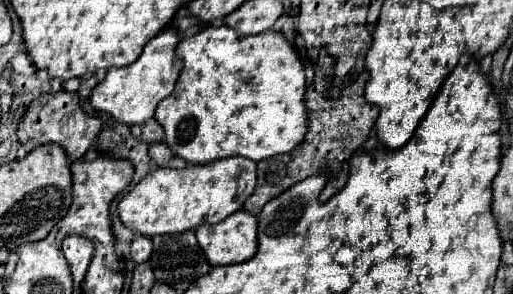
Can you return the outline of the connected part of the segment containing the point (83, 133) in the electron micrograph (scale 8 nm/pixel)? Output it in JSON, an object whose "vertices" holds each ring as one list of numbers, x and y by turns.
{"vertices":[[57,91,57,93,41,95,27,107,27,113,19,123,17,137,27,153,45,143,57,143,65,149,69,161,77,161,91,147,99,131,101,131,101,121,97,117,89,117,87,113,83,113,83,109,79,107,79,95]]}

